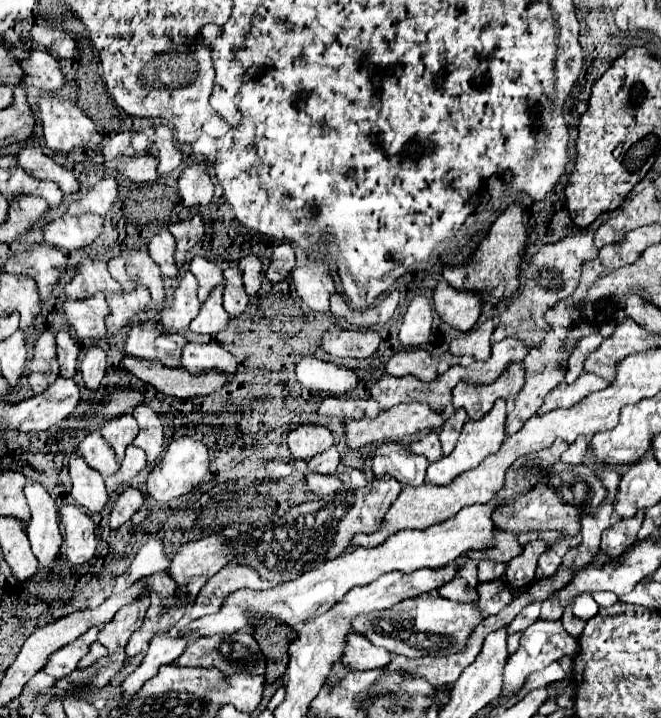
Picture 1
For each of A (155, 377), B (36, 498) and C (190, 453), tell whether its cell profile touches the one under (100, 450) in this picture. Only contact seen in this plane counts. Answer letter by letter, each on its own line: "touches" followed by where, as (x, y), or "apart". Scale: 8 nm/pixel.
A: apart
B: apart
C: apart

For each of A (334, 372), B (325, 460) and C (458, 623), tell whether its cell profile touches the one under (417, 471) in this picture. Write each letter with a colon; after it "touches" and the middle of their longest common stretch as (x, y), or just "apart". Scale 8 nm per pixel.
A: apart
B: apart
C: apart

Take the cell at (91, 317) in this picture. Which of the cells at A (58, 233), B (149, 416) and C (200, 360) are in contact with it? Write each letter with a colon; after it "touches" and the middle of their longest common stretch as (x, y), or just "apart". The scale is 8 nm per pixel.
A: apart
B: apart
C: apart

